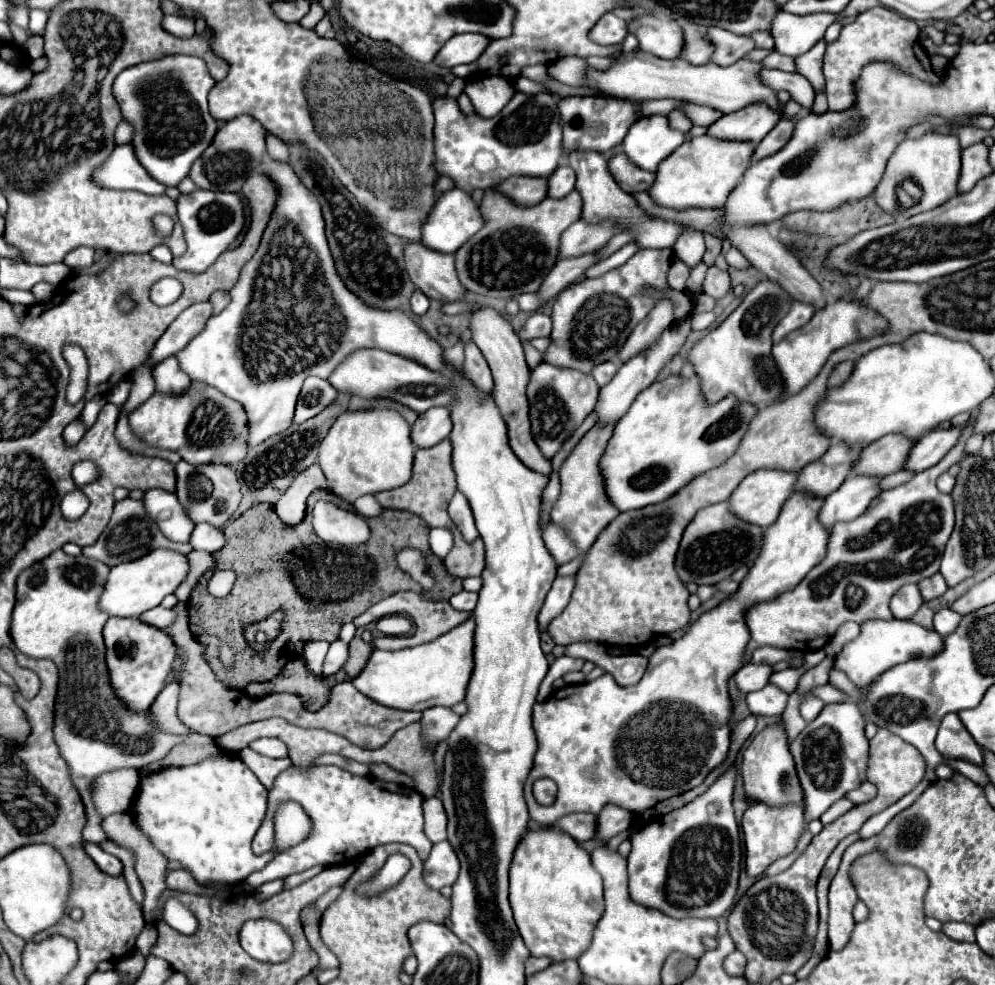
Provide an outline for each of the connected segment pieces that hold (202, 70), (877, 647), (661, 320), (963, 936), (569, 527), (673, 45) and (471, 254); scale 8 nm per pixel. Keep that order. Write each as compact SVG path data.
M167 54L159 60L141 62L125 68L113 82L113 96L121 108L123 120L133 126L133 150L139 164L165 186L177 186L191 170L191 164L203 154L207 144L217 132L217 122L209 116L207 110L207 94L215 86L213 76L203 58L185 56L185 54Z
M867 620L861 624L861 634L847 642L845 648L837 654L835 668L843 670L857 688L865 688L875 676L893 664L901 664L919 656L933 658L939 652L943 652L943 638L935 630L923 628L911 620Z
M663 300L663 302L659 302L647 314L647 318L641 324L637 324L637 328L627 338L625 346L619 350L617 360L623 364L629 358L633 358L633 356L649 350L653 344L659 342L663 330L667 330L671 324L673 324L673 308L671 308L671 302Z
M947 922L943 924L943 932L957 942L975 942L975 926L965 922Z
M593 428L589 430L579 444L573 448L573 452L563 462L559 476L561 476L561 494L551 510L551 522L561 526L569 540L579 548L579 552L587 552L599 532L619 514L619 510L603 496L603 482L599 480L599 456L603 454L603 448L607 446L607 440L611 438L611 428Z
M645 14L629 22L629 32L635 32L643 52L651 52L665 60L675 60L683 54L685 38L681 26L675 20Z
M485 190L481 202L481 216L485 220L483 228L467 240L455 252L455 266L459 266L459 280L471 294L491 296L491 298L513 298L523 292L535 292L543 282L543 276L557 262L559 236L581 214L581 196L573 190L561 200L545 198L541 204L531 208L519 208L505 196Z

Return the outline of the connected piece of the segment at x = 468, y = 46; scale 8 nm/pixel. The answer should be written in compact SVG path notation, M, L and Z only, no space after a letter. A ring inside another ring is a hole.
M457 34L445 42L445 46L437 52L433 62L437 66L445 66L445 68L453 68L459 64L471 64L481 56L481 52L485 50L487 44L489 44L489 40L485 36Z

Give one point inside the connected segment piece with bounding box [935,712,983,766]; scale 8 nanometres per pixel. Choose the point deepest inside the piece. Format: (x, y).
(953, 741)

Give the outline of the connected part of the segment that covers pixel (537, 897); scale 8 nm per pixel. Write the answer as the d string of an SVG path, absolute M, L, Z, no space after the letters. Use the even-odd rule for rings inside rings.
M557 826L527 830L527 834L519 840L515 848L509 878L509 902L513 908L517 928L529 952L533 956L547 956L553 962L565 958L577 960L587 950L587 944L593 936L593 928L603 914L603 886L599 872L591 866L591 854L583 850L575 838L565 834L563 830L559 832Z

